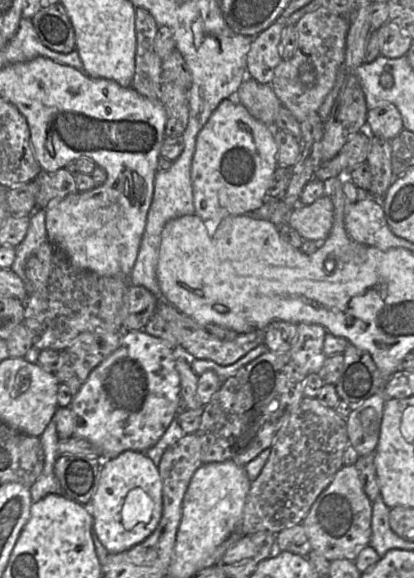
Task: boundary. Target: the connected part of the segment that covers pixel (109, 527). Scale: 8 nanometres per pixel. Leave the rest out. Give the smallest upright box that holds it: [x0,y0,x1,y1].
[91,450,163,554]

